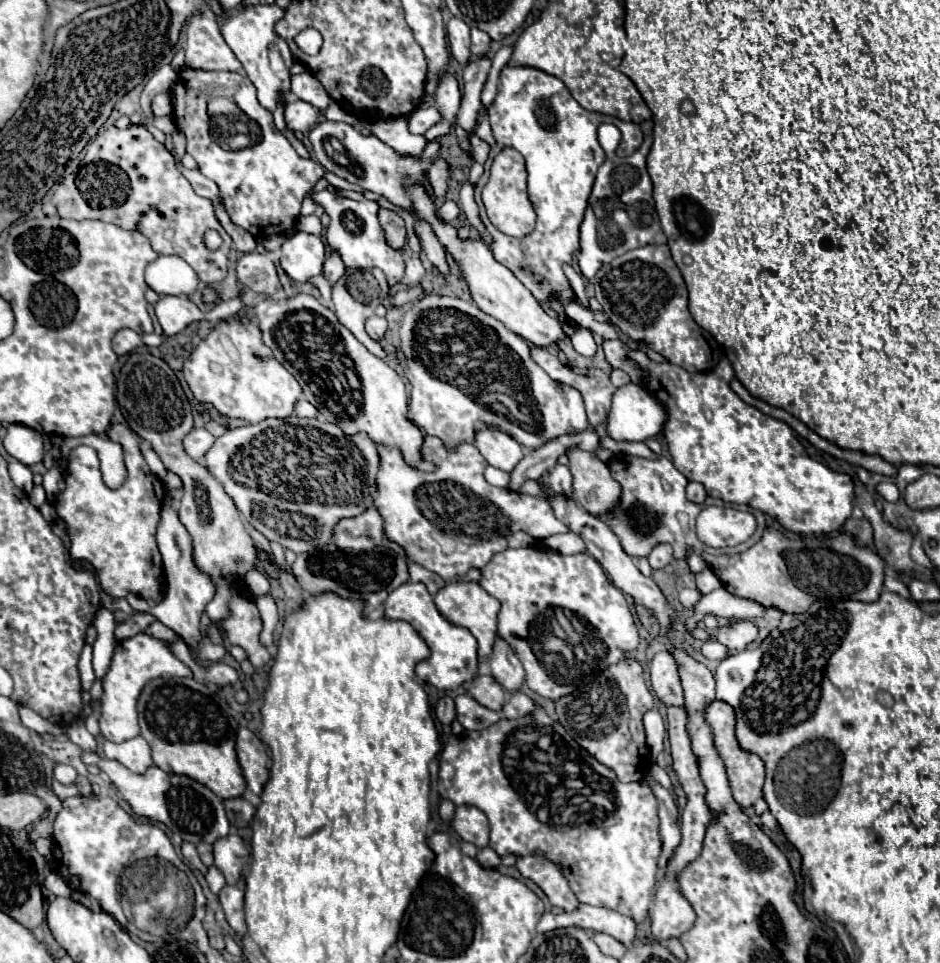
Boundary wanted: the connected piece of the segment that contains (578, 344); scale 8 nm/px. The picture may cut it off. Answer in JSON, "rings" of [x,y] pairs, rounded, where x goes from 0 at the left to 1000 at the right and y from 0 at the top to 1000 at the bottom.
{"rings":[[[616,341],[614,347],[607,349],[607,355],[610,355],[612,363],[635,363],[631,347],[627,343],[622,343],[622,341]]]}

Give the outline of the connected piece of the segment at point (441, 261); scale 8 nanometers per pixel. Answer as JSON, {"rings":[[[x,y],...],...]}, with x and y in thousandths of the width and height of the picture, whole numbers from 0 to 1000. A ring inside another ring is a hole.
{"rings":[[[441,228],[441,241],[448,249],[448,255],[450,255],[456,272],[476,289],[478,287],[478,274],[476,274],[476,268],[473,268],[473,258],[465,251],[461,239],[456,239],[456,235],[452,235],[452,231]]]}

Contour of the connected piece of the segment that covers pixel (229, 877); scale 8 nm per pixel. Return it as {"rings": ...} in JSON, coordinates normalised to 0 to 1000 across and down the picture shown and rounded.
{"rings":[[[246,864],[244,868],[227,876],[227,887],[229,887],[229,899],[239,910],[241,920],[252,920],[256,903],[265,895],[265,885],[261,883],[259,872],[250,864]]]}

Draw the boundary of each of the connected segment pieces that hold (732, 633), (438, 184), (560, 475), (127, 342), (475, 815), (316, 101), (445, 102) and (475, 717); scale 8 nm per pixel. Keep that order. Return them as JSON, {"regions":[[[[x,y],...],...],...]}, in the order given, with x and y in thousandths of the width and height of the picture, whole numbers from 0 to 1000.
{"regions":[[[[784,644],[776,650],[763,654],[763,665],[776,675],[793,675],[807,658],[807,652],[801,644]]],[[[467,164],[463,166],[454,179],[454,192],[460,204],[471,204],[476,199],[476,168]]],[[[590,484],[590,488],[586,488],[584,492],[580,492],[578,496],[573,496],[571,501],[576,503],[584,503],[590,511],[597,511],[601,515],[607,515],[607,490],[603,484]]],[[[131,341],[131,343],[127,343],[127,345],[120,349],[120,363],[122,363],[122,368],[127,368],[127,370],[131,370],[131,368],[135,368],[135,366],[141,366],[141,363],[148,361],[148,359],[152,359],[150,349],[148,349],[146,345],[137,343],[137,341]]],[[[501,835],[486,837],[480,858],[490,868],[490,872],[501,874],[507,881],[514,881],[520,876],[520,854],[516,843],[512,843],[507,837],[501,837]]],[[[327,75],[310,79],[310,96],[318,104],[329,106],[331,110],[335,110],[337,114],[344,114],[344,116],[354,106],[354,102],[348,98],[348,93],[341,89],[341,85],[337,85],[337,81],[333,81],[333,77],[327,77]]],[[[473,77],[473,81],[469,81],[469,89],[465,89],[465,98],[463,98],[463,110],[469,118],[469,127],[465,127],[463,131],[459,131],[452,137],[454,145],[467,145],[469,141],[480,137],[480,133],[484,131],[484,125],[486,125],[488,106],[490,106],[490,93],[486,89],[486,83],[480,77]]],[[[499,721],[486,723],[484,733],[486,733],[486,748],[493,752],[495,758],[514,758],[516,754],[522,754],[533,746],[531,739],[512,733]]]]}

